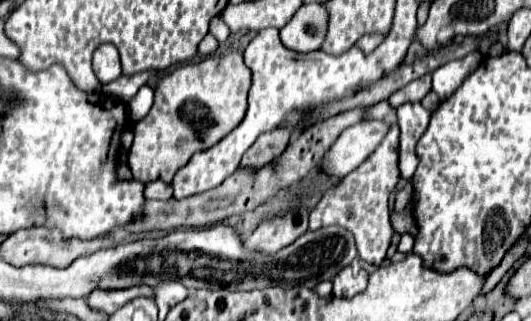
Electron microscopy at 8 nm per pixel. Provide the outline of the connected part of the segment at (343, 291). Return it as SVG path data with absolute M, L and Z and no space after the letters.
M348 266L340 270L340 274L334 278L334 296L336 298L352 298L356 294L362 294L368 284L368 272L360 266Z

